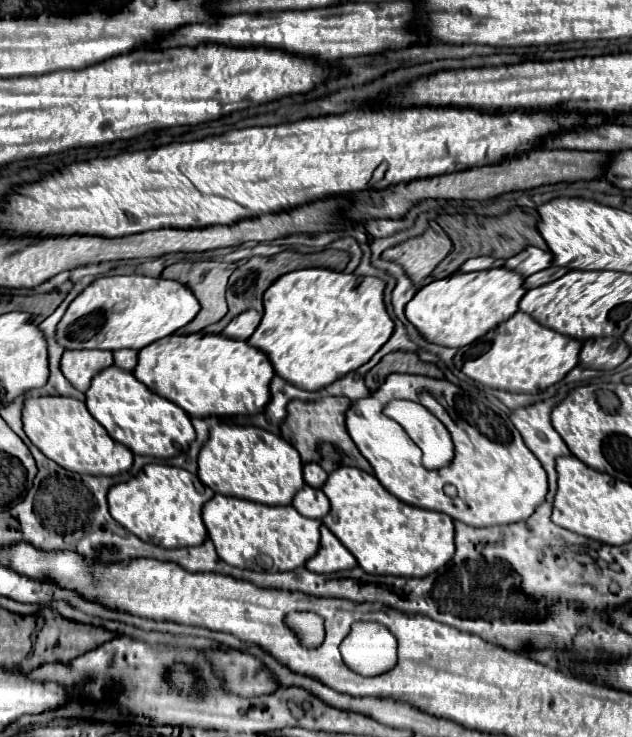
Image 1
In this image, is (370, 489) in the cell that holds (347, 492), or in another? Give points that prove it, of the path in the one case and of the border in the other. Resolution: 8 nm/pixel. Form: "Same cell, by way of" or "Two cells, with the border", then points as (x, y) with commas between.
Same cell, by way of (358, 492)

